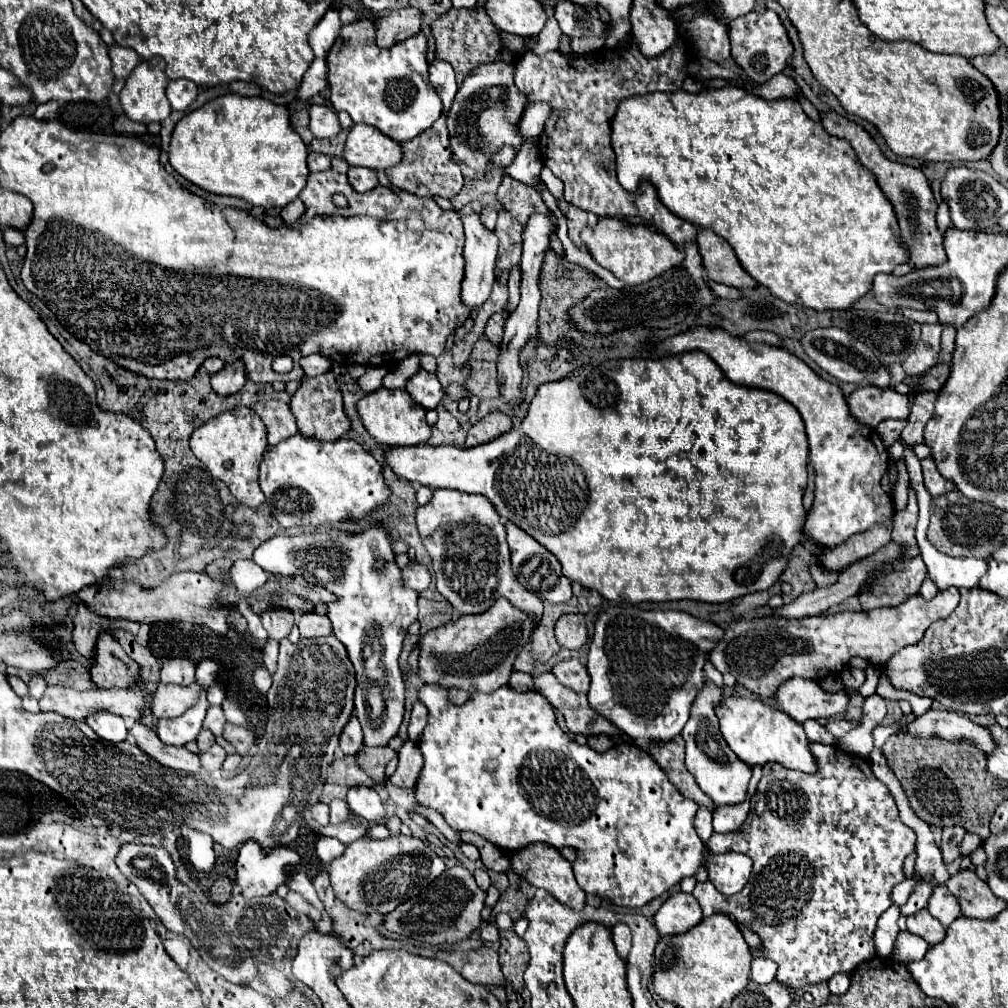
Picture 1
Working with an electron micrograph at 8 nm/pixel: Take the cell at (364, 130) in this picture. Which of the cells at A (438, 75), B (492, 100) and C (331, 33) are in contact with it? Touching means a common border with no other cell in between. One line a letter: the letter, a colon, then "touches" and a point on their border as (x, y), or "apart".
A: apart
B: apart
C: apart

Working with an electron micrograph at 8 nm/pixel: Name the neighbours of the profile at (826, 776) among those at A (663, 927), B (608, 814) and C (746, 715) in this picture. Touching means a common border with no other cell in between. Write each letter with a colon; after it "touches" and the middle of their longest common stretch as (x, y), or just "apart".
A: touches (698, 904)
B: touches (743, 886)
C: touches (798, 770)

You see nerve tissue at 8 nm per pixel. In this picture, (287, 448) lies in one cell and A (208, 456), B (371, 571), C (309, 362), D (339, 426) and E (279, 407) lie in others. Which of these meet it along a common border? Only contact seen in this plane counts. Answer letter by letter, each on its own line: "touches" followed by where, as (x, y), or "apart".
A: touches (258, 474)
B: touches (296, 530)
C: apart
D: touches (318, 438)
E: touches (284, 439)

